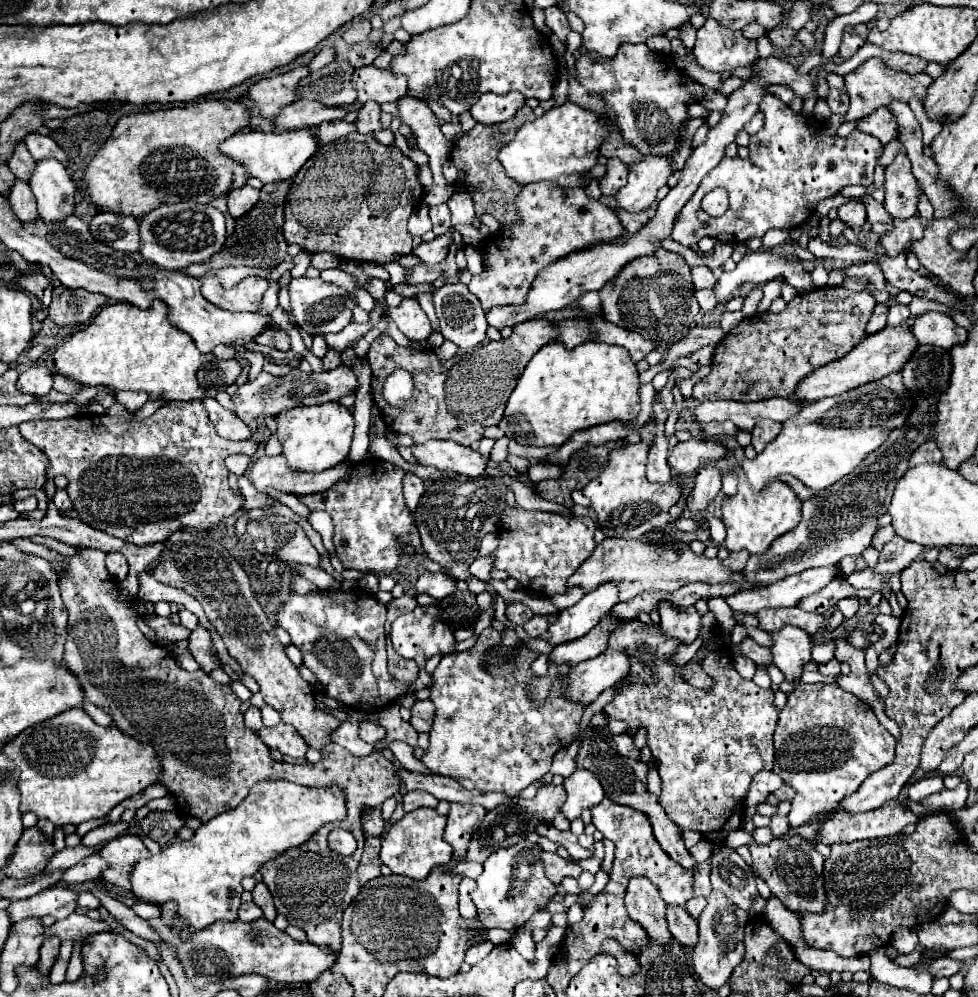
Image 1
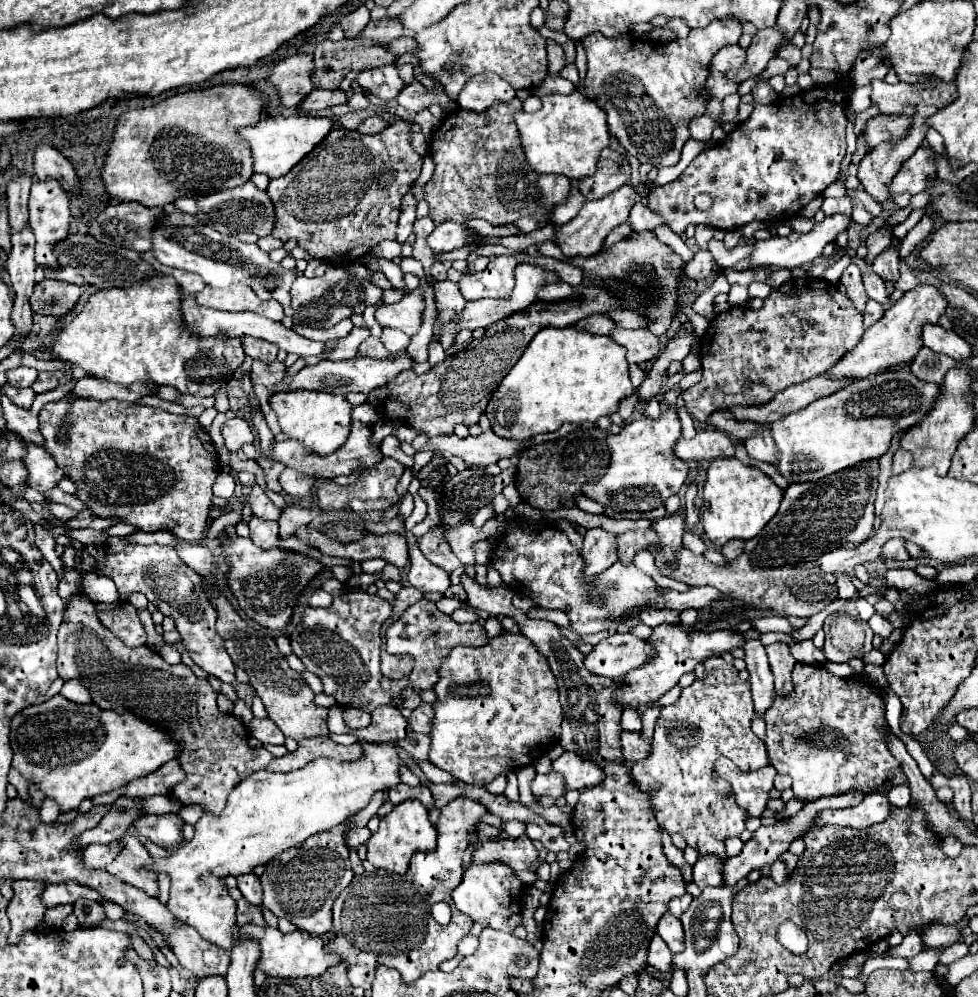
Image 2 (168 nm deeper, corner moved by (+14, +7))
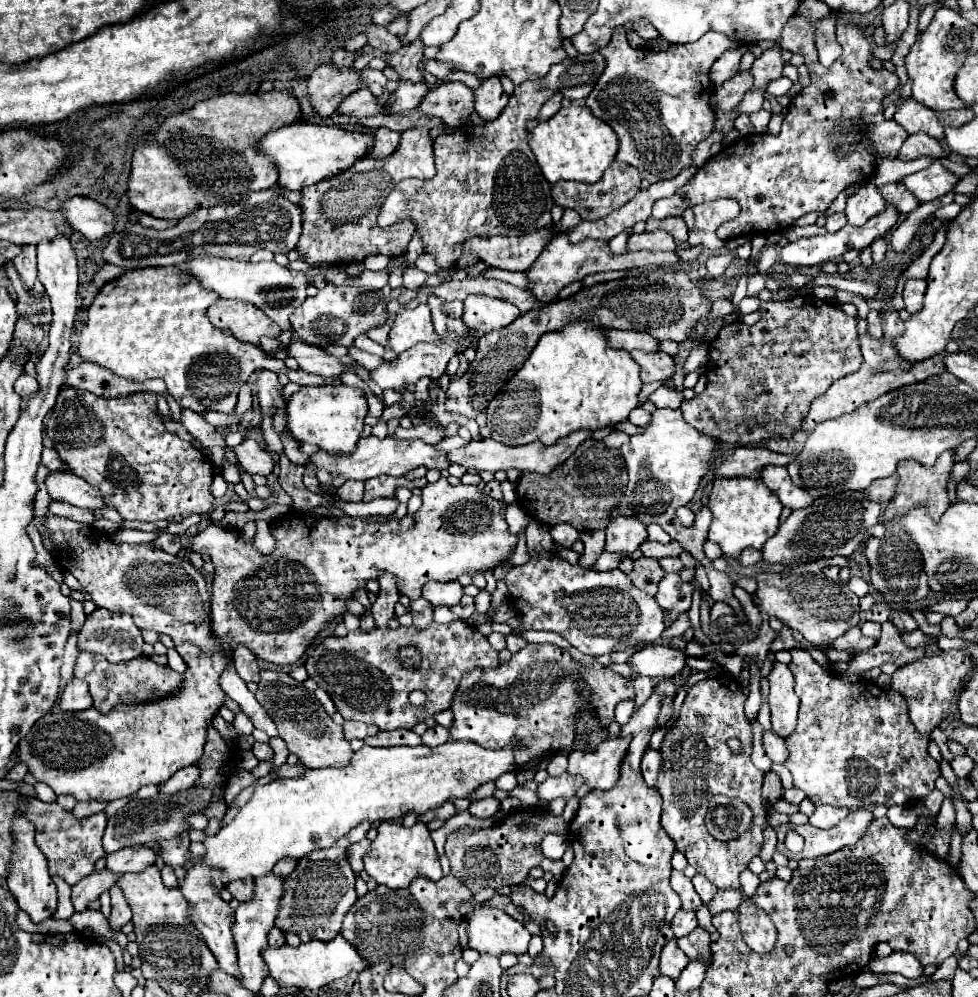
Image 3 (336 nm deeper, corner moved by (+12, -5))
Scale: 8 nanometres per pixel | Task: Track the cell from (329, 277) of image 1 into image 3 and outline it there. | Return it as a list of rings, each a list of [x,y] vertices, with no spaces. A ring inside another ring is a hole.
[[[148,267],[138,271],[134,269],[106,283],[98,291],[94,303],[88,309],[88,321],[80,333],[76,353],[84,361],[100,365],[128,381],[146,381],[152,377],[160,377],[164,379],[168,393],[180,403],[180,407],[188,407],[196,413],[204,413],[204,411],[232,413],[240,385],[244,385],[250,379],[250,375],[262,367],[272,369],[274,373],[284,371],[291,382],[300,386],[318,386],[334,382],[333,378],[323,378],[301,369],[298,371],[286,369],[282,359],[270,357],[258,345],[236,341],[232,333],[224,333],[222,329],[216,329],[206,317],[206,309],[216,299],[218,299],[216,293],[202,289],[196,277],[188,277],[188,273],[180,273],[180,269],[176,267],[160,267],[160,269]]]

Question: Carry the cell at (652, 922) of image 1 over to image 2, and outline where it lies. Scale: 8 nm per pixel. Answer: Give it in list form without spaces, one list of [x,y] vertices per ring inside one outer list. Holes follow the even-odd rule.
[[[656,935],[648,949],[648,965],[654,967],[660,975],[672,973],[672,953],[670,949],[666,949],[666,943]]]

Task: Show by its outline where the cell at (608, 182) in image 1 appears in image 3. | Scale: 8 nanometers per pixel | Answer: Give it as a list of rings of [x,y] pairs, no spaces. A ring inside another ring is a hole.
[[[614,161],[598,183],[588,185],[588,183],[578,183],[578,181],[558,181],[552,187],[552,197],[554,197],[556,205],[560,205],[564,209],[570,207],[570,209],[578,211],[582,219],[594,221],[594,219],[602,219],[602,217],[610,215],[612,211],[620,209],[622,205],[626,205],[640,191],[640,181],[642,179],[640,179],[640,173],[636,173],[636,169]]]

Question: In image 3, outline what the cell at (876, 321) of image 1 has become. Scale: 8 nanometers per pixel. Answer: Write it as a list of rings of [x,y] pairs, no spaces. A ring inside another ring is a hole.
[[[870,311],[868,313],[868,331],[874,333],[874,337],[882,337],[884,335],[884,331],[882,331],[882,319],[880,319],[878,311]]]

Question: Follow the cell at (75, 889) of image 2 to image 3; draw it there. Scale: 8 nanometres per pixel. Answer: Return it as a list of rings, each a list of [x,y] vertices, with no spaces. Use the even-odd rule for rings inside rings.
[[[106,869],[100,871],[100,873],[92,873],[90,877],[84,877],[82,881],[78,881],[74,887],[72,887],[72,903],[74,903],[74,909],[76,911],[84,911],[88,907],[88,903],[94,901],[110,889],[112,883],[116,883],[118,875],[114,873],[108,873]]]

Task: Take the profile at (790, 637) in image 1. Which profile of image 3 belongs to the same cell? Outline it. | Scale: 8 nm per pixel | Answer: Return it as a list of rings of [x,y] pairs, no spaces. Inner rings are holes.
[[[774,663],[770,675],[770,709],[772,709],[772,729],[780,737],[788,737],[796,727],[798,717],[798,697],[794,693],[794,677],[786,663]]]

